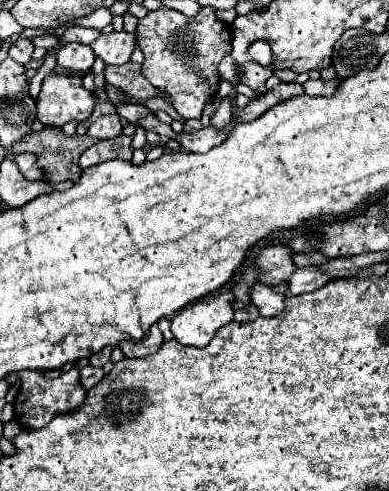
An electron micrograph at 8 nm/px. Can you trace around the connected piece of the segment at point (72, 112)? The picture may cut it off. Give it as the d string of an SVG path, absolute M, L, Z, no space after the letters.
M48 75L38 95L38 115L42 125L62 127L68 121L86 121L92 115L94 95L86 91L80 77Z

